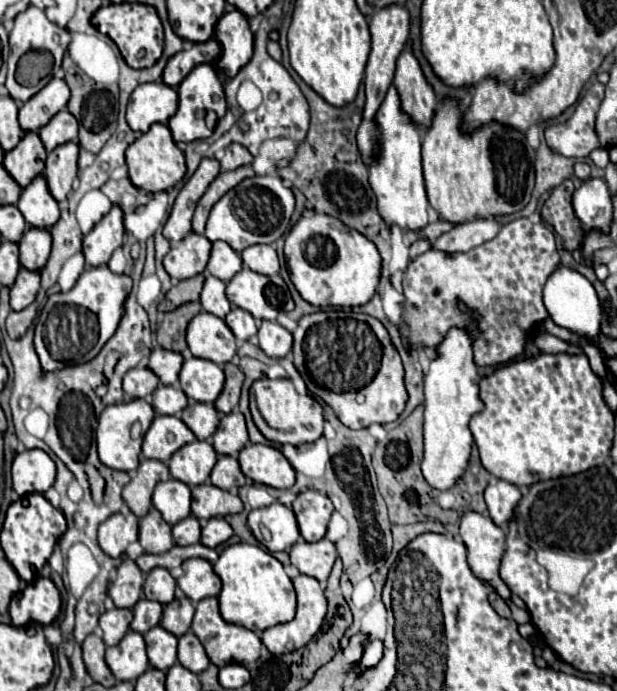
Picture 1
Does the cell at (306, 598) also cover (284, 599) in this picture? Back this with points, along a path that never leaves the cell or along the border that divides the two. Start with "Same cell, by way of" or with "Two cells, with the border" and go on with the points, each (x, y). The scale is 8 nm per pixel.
Two cells, with the border (260, 636), (267, 629), (273, 628), (275, 625), (289, 623), (295, 617), (297, 600), (292, 580)

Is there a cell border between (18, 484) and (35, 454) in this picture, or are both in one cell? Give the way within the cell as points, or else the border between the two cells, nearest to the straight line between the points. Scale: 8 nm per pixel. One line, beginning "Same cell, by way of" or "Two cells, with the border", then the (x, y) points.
Same cell, by way of (33, 469)

